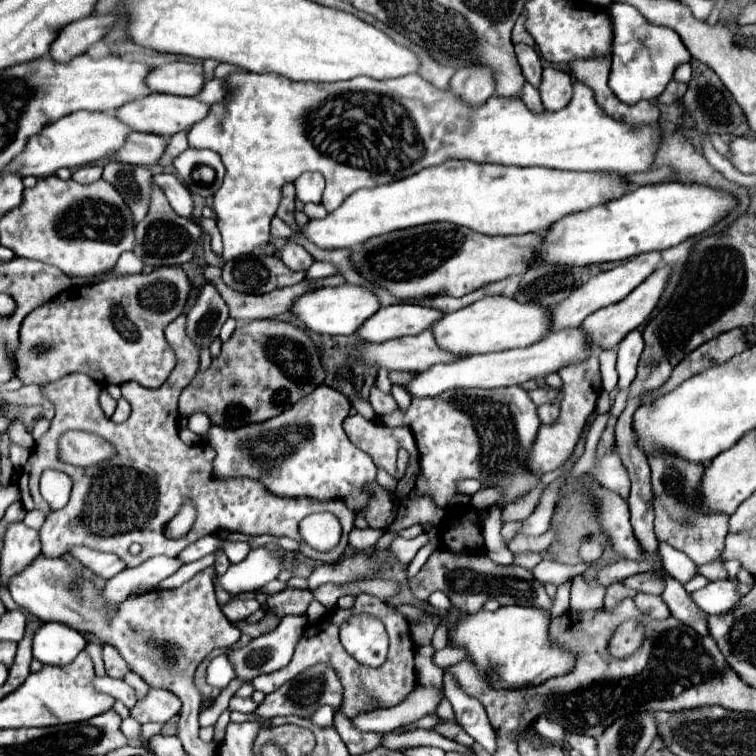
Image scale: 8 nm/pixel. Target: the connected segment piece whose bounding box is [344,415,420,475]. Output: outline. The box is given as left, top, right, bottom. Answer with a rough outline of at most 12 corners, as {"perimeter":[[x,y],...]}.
{"perimeter":[[362,415],[346,417],[344,431],[390,475],[402,447],[420,467],[410,427],[376,425]]}

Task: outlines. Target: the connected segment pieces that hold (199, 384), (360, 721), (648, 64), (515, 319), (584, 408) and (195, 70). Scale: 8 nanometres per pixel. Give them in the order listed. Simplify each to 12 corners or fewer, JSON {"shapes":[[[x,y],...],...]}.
{"shapes":[[[238,323],[180,415],[264,423],[320,387],[308,331]],[[420,685],[394,707],[358,715],[362,731],[390,733],[436,713],[444,689]],[[610,3],[610,89],[654,101],[688,63],[676,31]],[[504,295],[446,313],[432,333],[466,355],[528,347],[548,309]],[[598,357],[558,371],[560,417],[542,425],[532,475],[572,455],[602,391]],[[168,63],[150,71],[158,93],[198,95],[202,63]]]}

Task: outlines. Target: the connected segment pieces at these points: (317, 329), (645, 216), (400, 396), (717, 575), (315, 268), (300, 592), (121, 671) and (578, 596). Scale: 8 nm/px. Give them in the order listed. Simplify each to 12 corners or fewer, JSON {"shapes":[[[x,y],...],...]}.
{"shapes":[[[362,285],[322,287],[296,299],[306,329],[354,335],[380,309]],[[642,185],[546,231],[544,265],[664,251],[728,217],[734,195]],[[392,385],[392,397],[400,409],[408,407],[412,397],[400,385]],[[720,561],[698,567],[698,573],[710,581],[728,579]],[[316,261],[308,275],[314,277],[328,277],[336,275],[338,269],[332,263]],[[308,589],[266,595],[280,617],[306,613],[314,597]],[[102,645],[106,673],[124,679],[132,669],[120,653]],[[572,581],[570,611],[604,607],[606,587]]]}

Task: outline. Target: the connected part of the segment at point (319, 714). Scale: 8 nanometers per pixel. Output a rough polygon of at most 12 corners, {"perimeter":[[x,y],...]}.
{"perimeter":[[320,707],[312,721],[320,727],[328,727],[334,719],[334,709]]}

